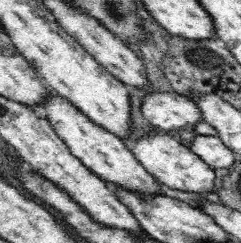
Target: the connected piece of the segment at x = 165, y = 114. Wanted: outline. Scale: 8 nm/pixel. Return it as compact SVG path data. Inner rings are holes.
M176 91L145 94L140 102L143 119L149 120L153 127L163 132L194 131L196 124L203 122L197 105Z

